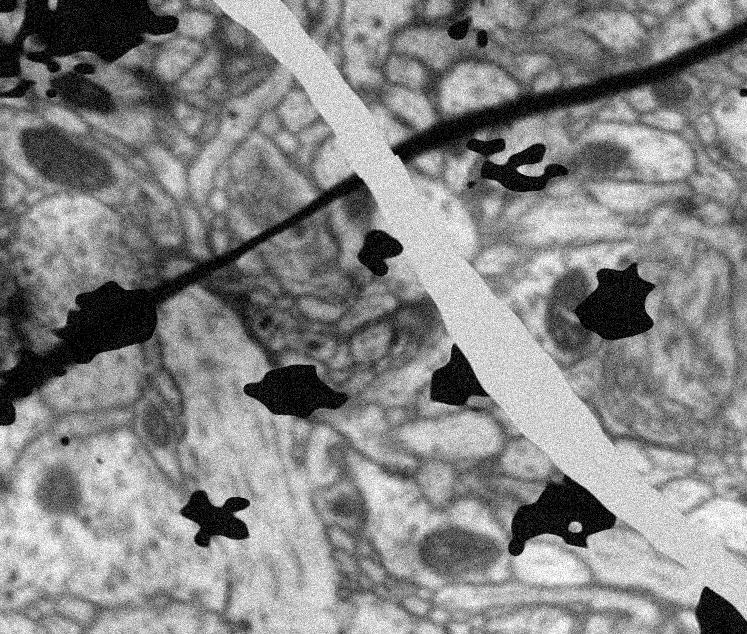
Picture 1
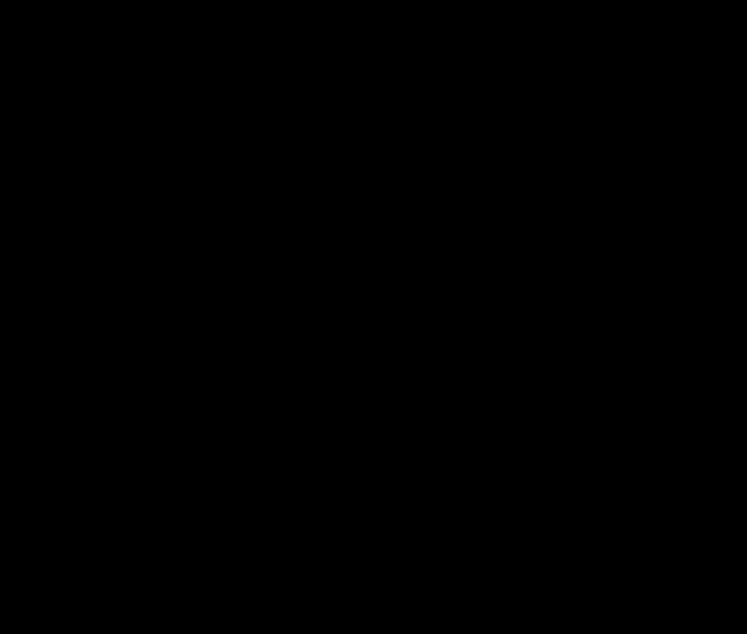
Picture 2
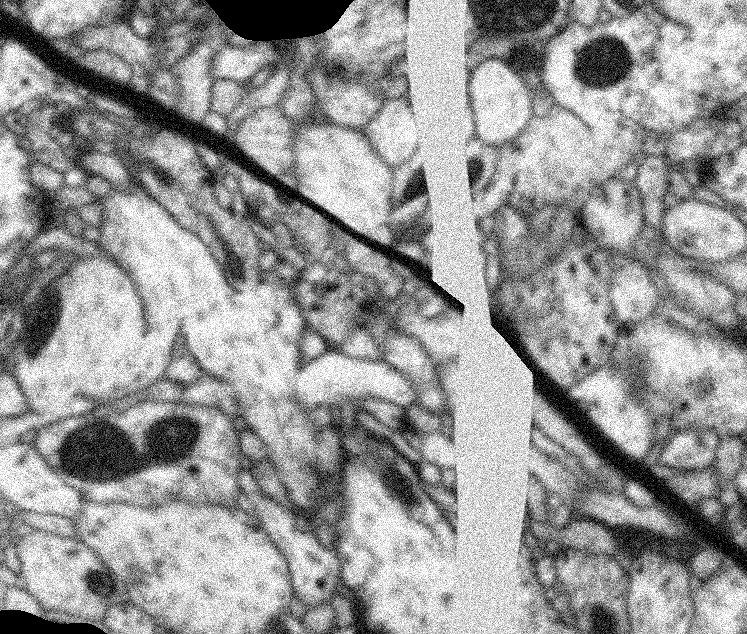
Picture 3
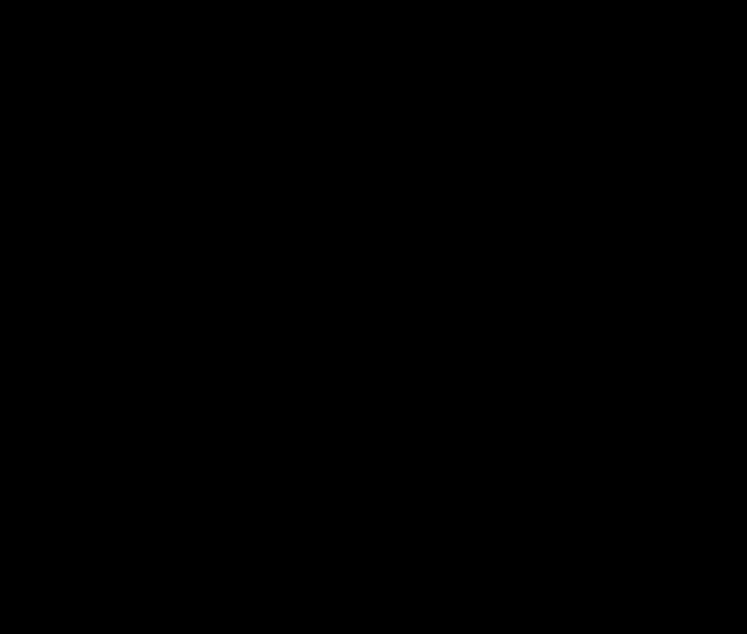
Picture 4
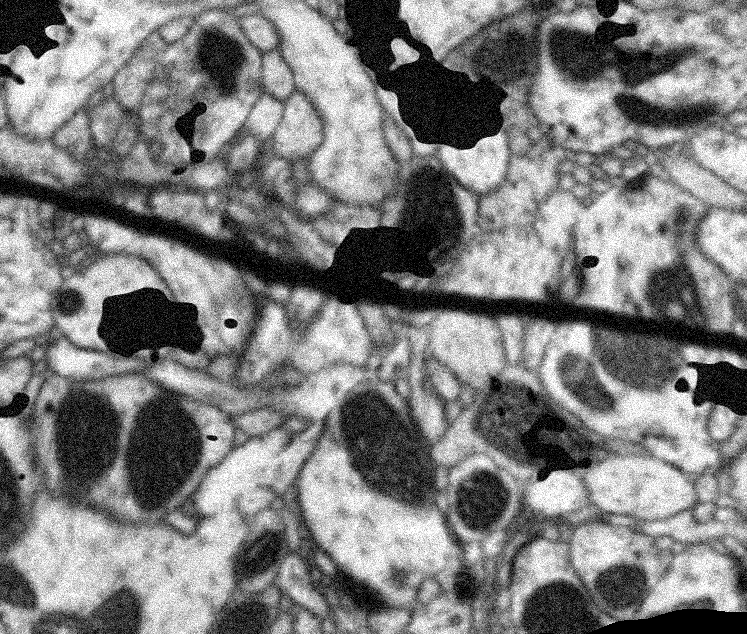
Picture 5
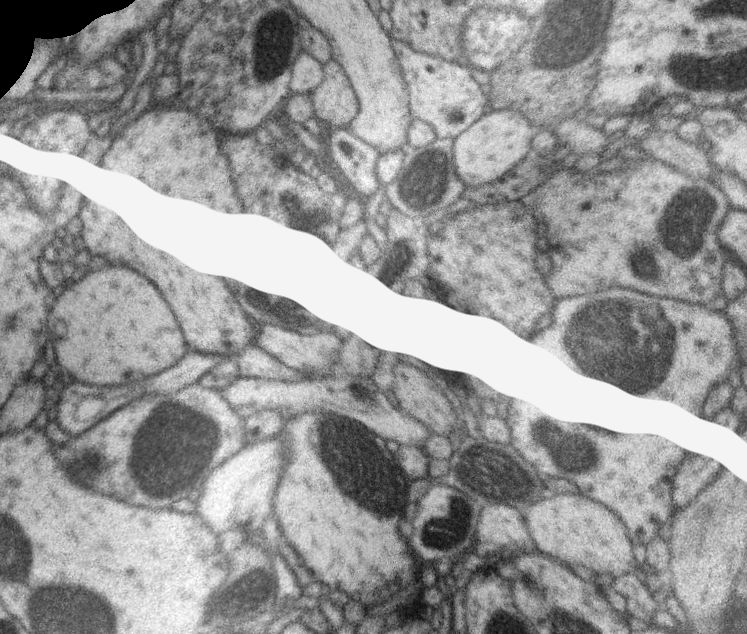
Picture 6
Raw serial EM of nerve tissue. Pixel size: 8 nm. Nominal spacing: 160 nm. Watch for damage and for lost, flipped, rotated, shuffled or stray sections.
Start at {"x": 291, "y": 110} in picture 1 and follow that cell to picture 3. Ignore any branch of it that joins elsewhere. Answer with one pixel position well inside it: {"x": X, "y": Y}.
{"x": 225, "y": 94}

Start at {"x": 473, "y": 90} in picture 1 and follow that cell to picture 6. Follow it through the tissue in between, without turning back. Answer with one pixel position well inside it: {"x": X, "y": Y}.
{"x": 494, "y": 145}

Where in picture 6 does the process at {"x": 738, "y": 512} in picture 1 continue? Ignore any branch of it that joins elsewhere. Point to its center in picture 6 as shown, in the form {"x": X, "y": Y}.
{"x": 571, "y": 528}

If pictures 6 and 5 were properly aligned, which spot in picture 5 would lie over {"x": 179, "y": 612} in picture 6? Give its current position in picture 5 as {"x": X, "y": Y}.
{"x": 194, "y": 590}

